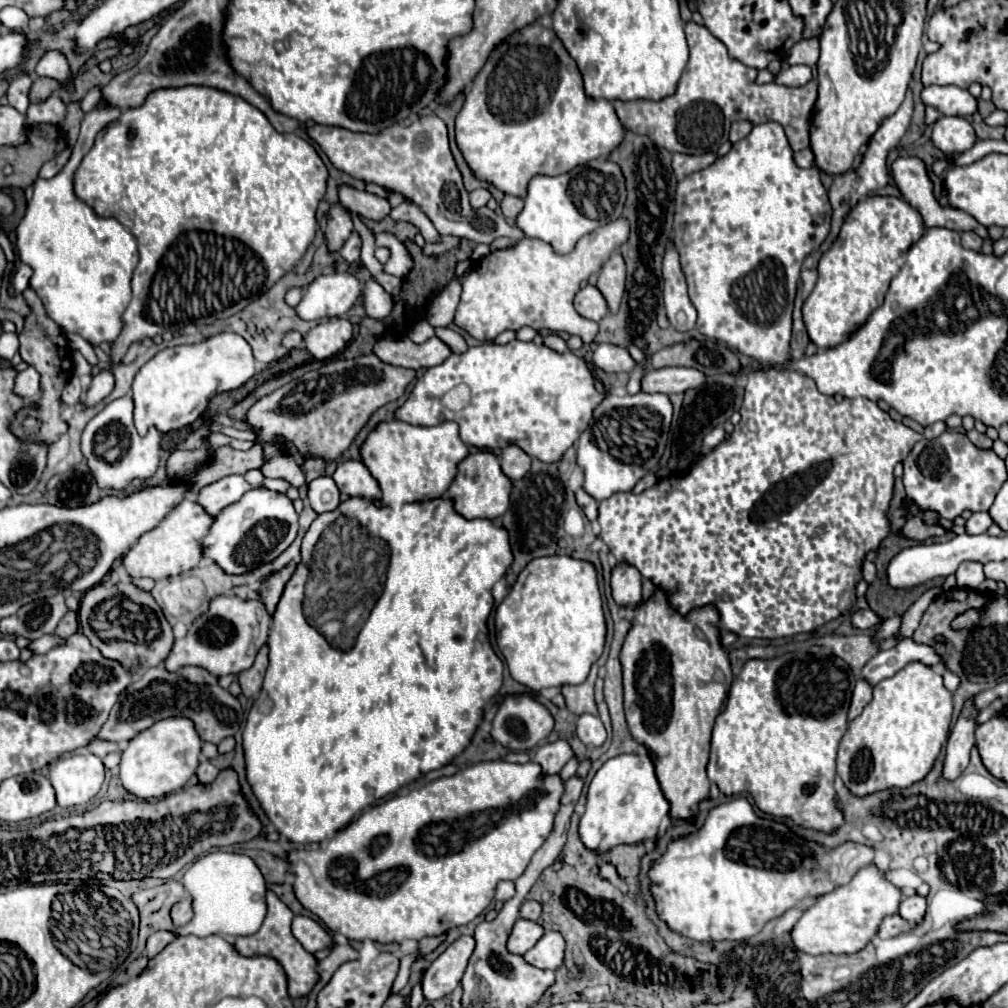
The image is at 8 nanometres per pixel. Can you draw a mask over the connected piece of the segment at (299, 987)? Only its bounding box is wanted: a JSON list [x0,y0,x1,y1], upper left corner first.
[232,891,318,997]

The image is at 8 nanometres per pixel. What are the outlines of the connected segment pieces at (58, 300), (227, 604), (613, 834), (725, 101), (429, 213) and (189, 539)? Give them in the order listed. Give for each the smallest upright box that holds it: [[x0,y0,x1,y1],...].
[[16,103,138,347],[166,595,270,677],[578,753,670,853],[614,21,816,155],[306,115,524,245],[122,499,214,581]]

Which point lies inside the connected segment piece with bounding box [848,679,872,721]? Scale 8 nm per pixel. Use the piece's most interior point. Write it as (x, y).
(863, 693)

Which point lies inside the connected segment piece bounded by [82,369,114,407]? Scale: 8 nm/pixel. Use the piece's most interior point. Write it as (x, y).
(101, 385)

